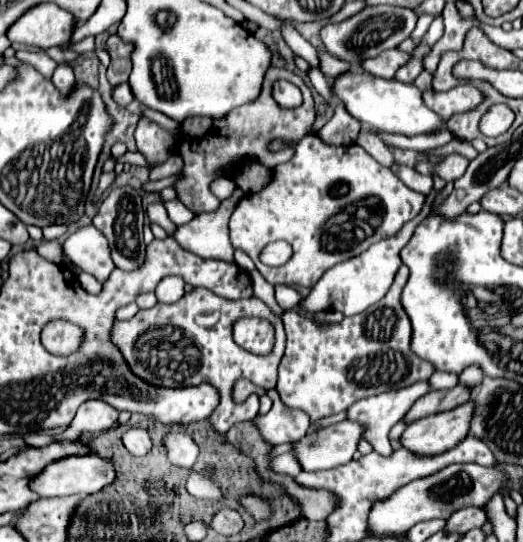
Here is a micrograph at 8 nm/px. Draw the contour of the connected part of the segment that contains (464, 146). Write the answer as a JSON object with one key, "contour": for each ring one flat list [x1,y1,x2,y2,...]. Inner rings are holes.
{"contour":[[454,138,452,142,448,142,446,146,442,146,442,148,438,148,438,150,432,150,432,152,428,152,428,154,438,154,438,156,448,156,448,154,462,154,462,156,466,156,468,160,474,160,476,156,478,156,478,152,470,146,470,142,466,142,466,140,458,140,458,138]]}

